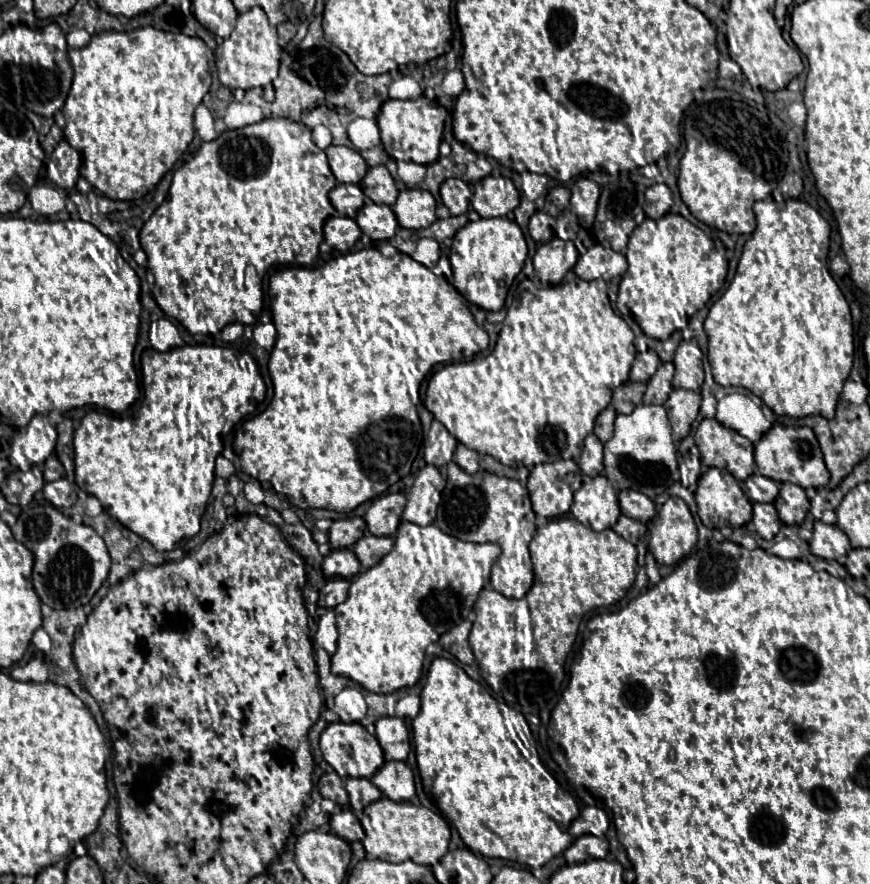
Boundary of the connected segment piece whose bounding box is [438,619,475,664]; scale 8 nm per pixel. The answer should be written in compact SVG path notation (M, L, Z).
M463 620L459 626L455 626L453 630L449 630L447 634L440 636L438 643L451 652L461 664L473 664L473 652L469 648L468 637L472 623L469 620Z

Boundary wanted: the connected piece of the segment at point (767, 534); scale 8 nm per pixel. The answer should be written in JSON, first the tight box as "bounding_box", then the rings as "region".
{"bounding_box":[753,504,781,540],"region":[[[753,504],[753,524],[763,540],[773,540],[781,528],[781,520],[773,504]]]}

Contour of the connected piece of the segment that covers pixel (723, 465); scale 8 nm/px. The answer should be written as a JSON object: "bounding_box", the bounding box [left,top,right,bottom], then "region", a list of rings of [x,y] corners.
{"bounding_box":[695,420,755,480],"region":[[[703,420],[699,424],[695,444],[705,466],[729,470],[737,480],[747,480],[755,472],[753,442],[739,432],[721,426],[717,420]]]}

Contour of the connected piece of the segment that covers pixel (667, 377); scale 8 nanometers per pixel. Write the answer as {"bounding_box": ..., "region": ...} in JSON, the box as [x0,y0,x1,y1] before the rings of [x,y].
{"bounding_box":[643,364,673,404],"region":[[[661,364],[653,378],[647,382],[647,392],[643,394],[643,404],[663,404],[671,392],[673,380],[673,364]]]}

